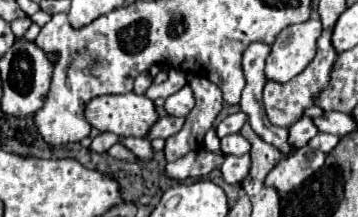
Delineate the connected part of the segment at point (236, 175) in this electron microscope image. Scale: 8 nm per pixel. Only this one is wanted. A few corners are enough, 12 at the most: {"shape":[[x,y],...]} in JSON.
{"shape":[[226,155],[224,181],[240,185],[250,169],[250,155]]}

